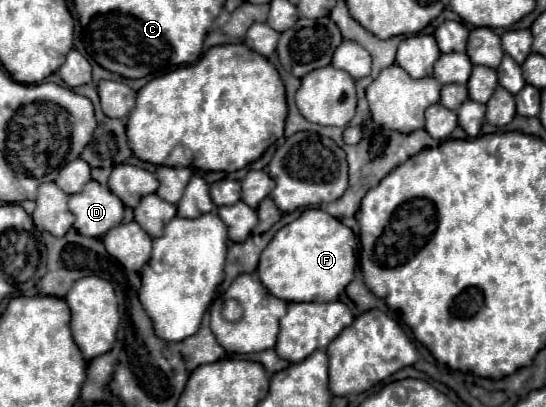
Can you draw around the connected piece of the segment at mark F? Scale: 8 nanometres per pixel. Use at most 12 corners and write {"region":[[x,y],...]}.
{"region":[[321,208],[283,226],[257,276],[285,302],[333,302],[355,236]]}

